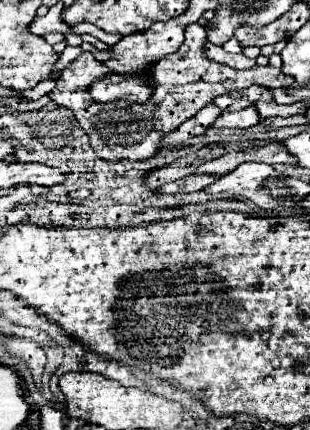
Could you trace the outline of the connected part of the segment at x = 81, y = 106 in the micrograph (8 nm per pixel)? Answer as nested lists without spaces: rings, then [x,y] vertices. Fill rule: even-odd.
[[[200,24],[186,26],[184,42],[182,46],[170,54],[170,58],[162,58],[154,70],[150,70],[152,86],[156,100],[148,100],[146,104],[132,104],[132,102],[112,102],[110,106],[102,106],[98,102],[92,102],[88,90],[94,80],[104,78],[110,70],[106,70],[106,64],[98,62],[90,52],[82,52],[76,60],[72,60],[62,76],[58,78],[56,88],[50,92],[50,98],[72,110],[80,126],[90,136],[90,146],[94,152],[108,162],[116,162],[122,158],[128,160],[146,160],[158,154],[162,148],[162,136],[168,132],[174,132],[182,122],[192,118],[198,110],[208,106],[216,96],[222,96],[232,90],[244,90],[252,84],[260,84],[266,88],[288,88],[294,78],[284,76],[282,59],[280,54],[273,54],[269,58],[269,65],[256,65],[250,70],[234,70],[230,66],[212,62],[204,56],[204,44],[206,44],[206,30]]]

